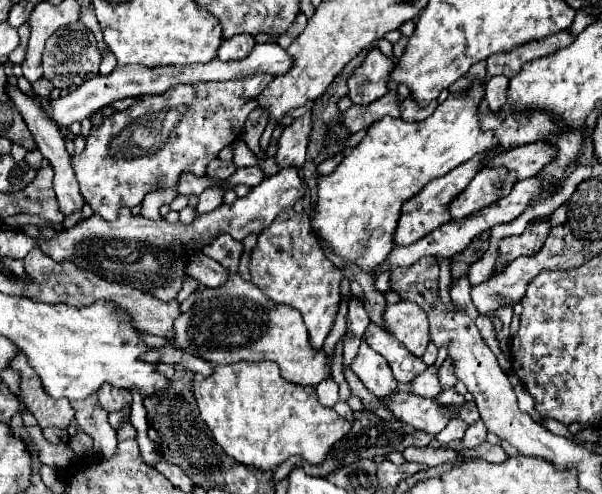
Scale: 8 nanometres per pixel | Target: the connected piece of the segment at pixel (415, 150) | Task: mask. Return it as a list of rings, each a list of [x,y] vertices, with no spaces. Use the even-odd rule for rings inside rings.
[[[475,80],[467,94],[451,94],[443,104],[435,108],[435,112],[427,120],[405,122],[393,116],[383,116],[381,120],[377,120],[367,130],[361,144],[343,158],[335,172],[319,178],[319,202],[315,216],[311,218],[311,226],[317,238],[333,248],[337,256],[355,262],[367,274],[375,274],[375,270],[385,262],[393,248],[393,232],[401,216],[401,206],[433,178],[445,176],[459,164],[499,144],[493,132],[483,132],[479,126],[479,102],[485,96],[483,84],[485,82]]]

